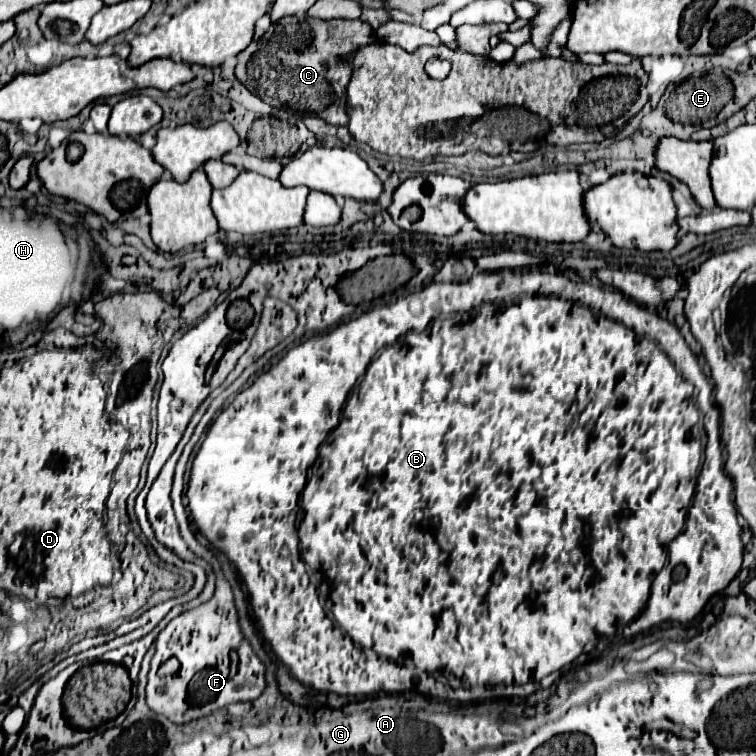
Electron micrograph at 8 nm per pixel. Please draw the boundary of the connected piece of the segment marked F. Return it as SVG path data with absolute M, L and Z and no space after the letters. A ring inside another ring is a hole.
M232 390L222 392L208 408L208 412L204 414L202 422L198 424L192 440L186 444L178 466L176 466L176 474L174 474L174 488L172 488L172 502L174 502L174 510L176 510L176 518L180 524L180 534L186 540L188 548L206 558L214 572L216 572L216 592L212 596L212 600L208 600L206 604L200 604L198 608L186 610L180 616L176 616L156 638L156 654L152 658L152 670L148 674L148 686L146 686L146 702L148 706L156 712L166 716L168 720L172 720L174 724L184 724L190 720L198 720L202 716L206 716L212 710L224 708L228 704L234 702L246 702L246 700L256 700L264 688L266 688L266 668L262 664L262 660L256 656L256 652L252 650L252 646L248 644L248 640L244 640L242 632L240 632L240 624L238 624L238 612L234 606L234 596L232 596L232 588L228 584L228 580L224 580L222 574L222 562L210 552L206 550L194 536L194 532L190 530L188 524L188 516L186 516L186 508L182 502L182 492L184 492L184 472L186 472L186 464L188 458L192 454L194 444L198 442L198 438L202 436L204 428L208 426L208 422L212 420L212 416L218 412L218 408L222 408L222 404L226 402L226 398L232 394ZM176 658L180 668L176 674L166 676L160 674L160 668L170 660ZM192 684L192 698L188 696L188 686Z

